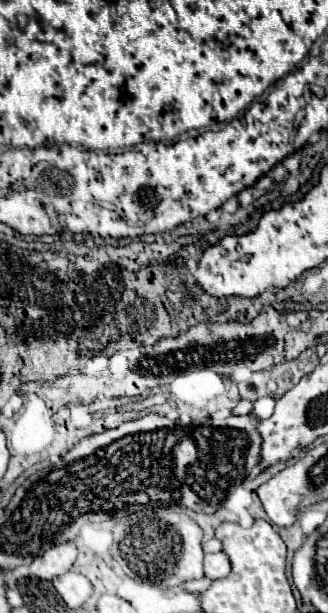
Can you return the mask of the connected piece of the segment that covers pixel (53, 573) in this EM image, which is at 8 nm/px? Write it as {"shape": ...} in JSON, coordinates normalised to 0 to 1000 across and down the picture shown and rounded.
{"shape":[[[223,886],[168,889],[149,899],[137,899],[125,909],[107,909],[107,915],[88,922],[88,931],[113,945],[155,948],[162,941],[198,938],[210,925],[229,918],[229,909],[235,896],[223,892]]]}

